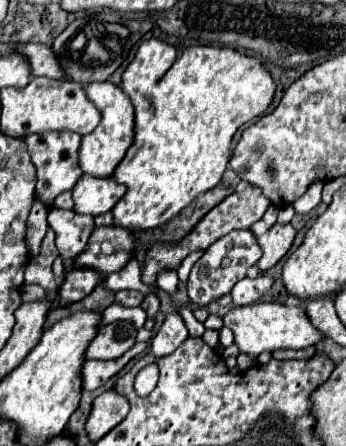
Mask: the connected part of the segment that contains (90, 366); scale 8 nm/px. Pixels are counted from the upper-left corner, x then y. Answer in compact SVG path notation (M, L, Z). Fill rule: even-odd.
M135 343L127 353L123 353L119 359L111 359L111 361L85 361L83 371L81 371L81 379L83 379L83 389L97 389L103 383L107 383L113 375L117 375L133 357L137 357L139 353L145 351L145 343Z

